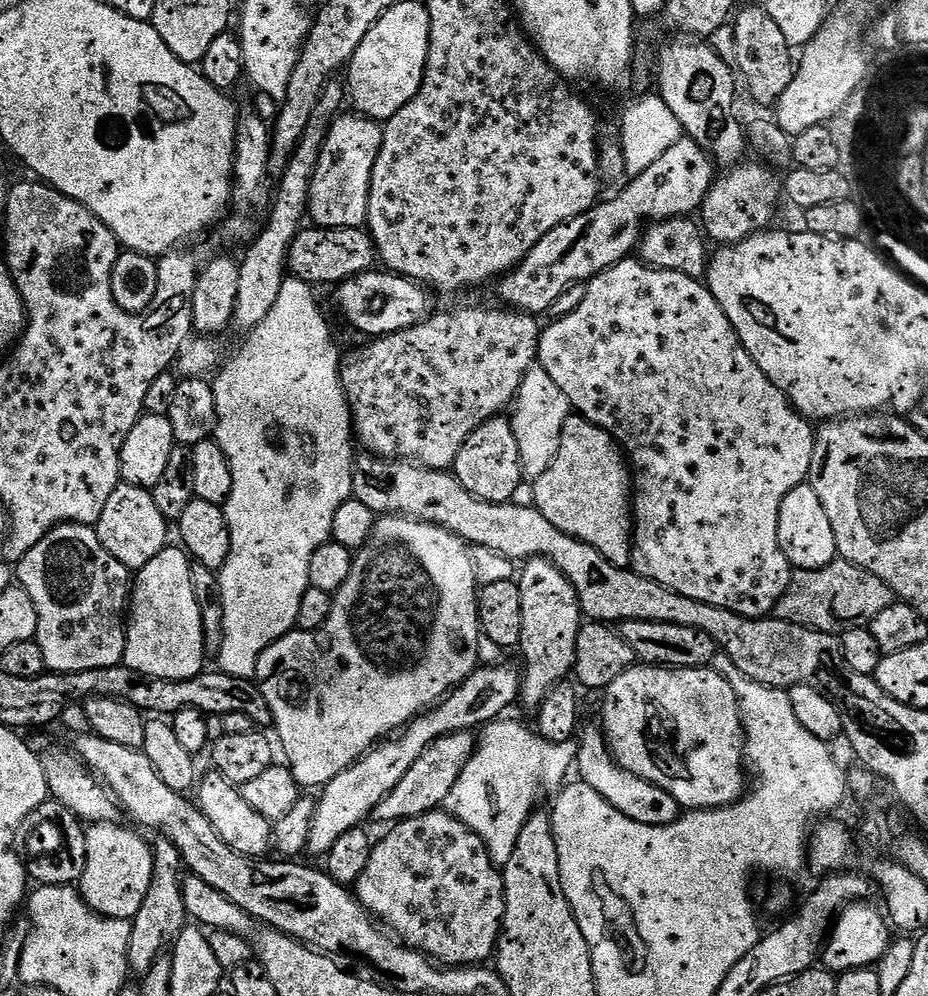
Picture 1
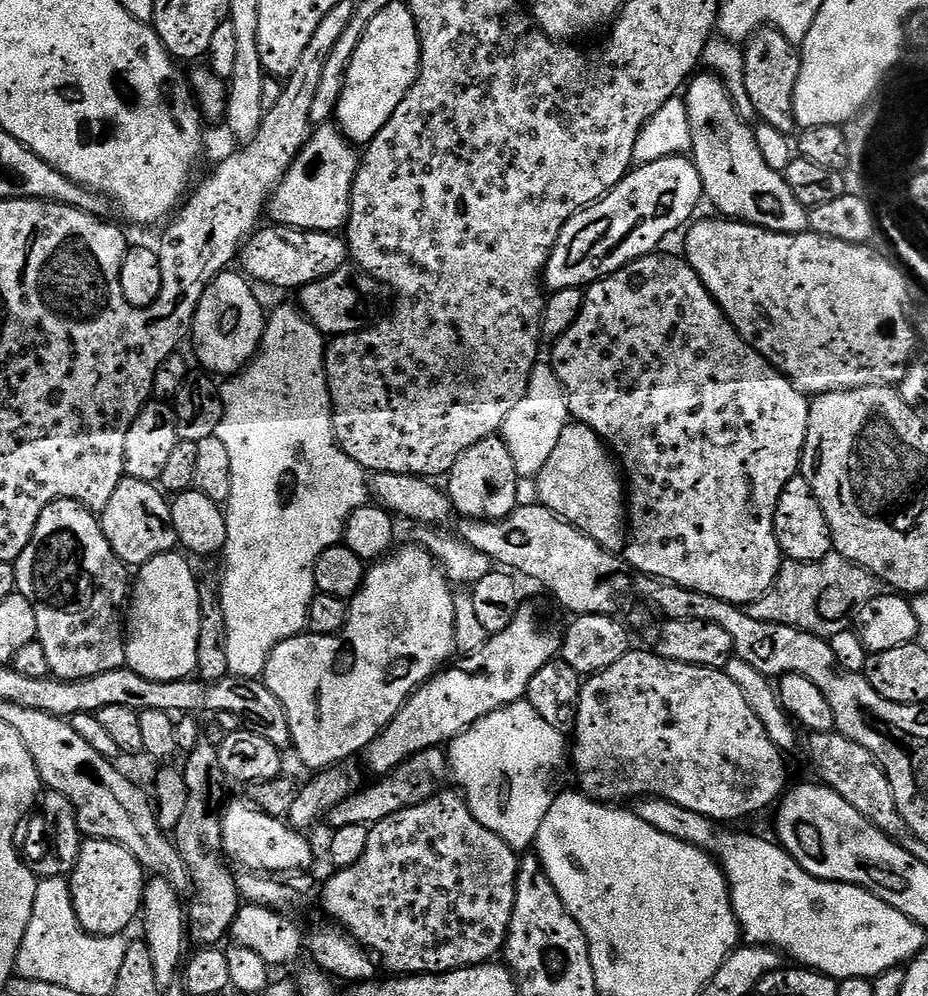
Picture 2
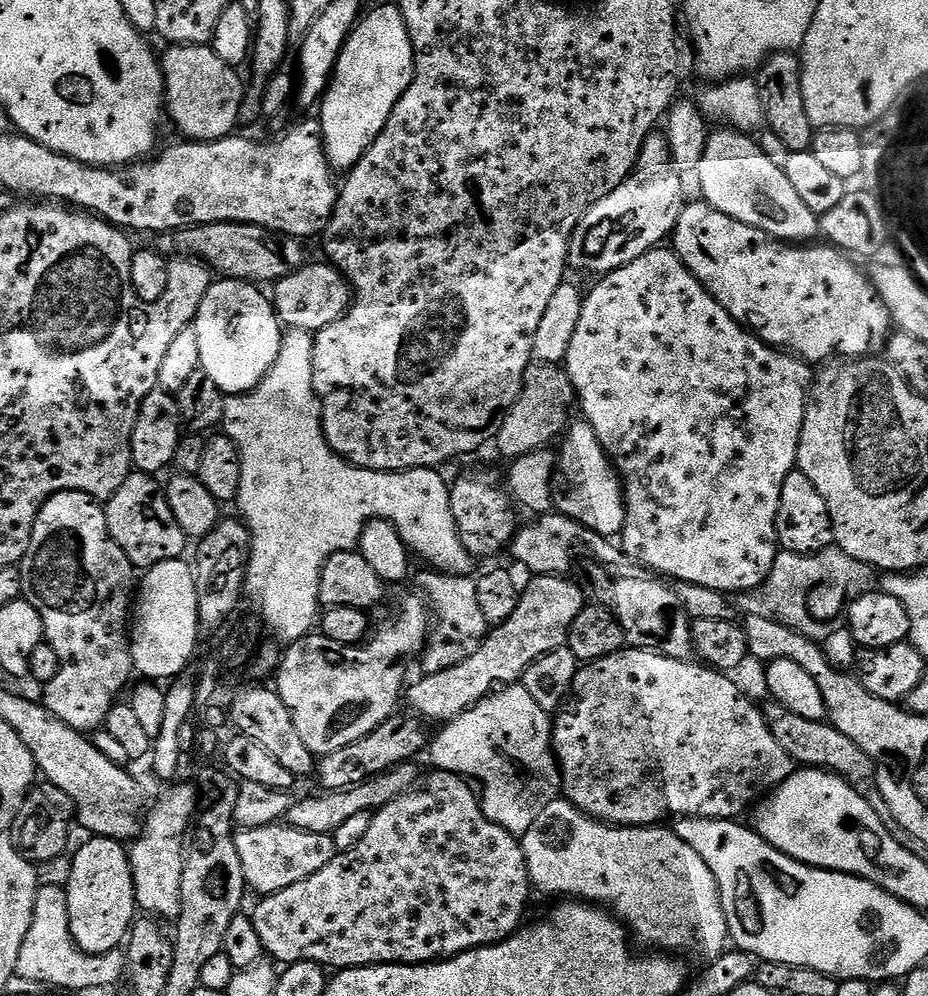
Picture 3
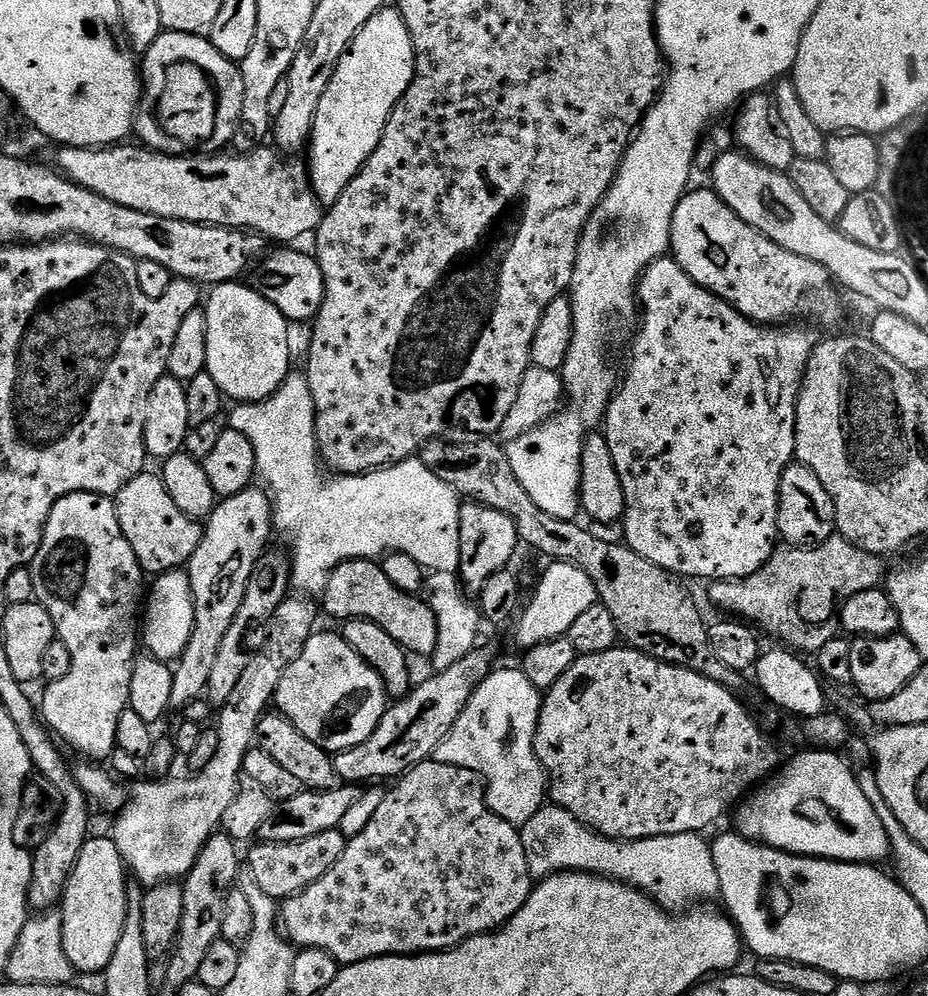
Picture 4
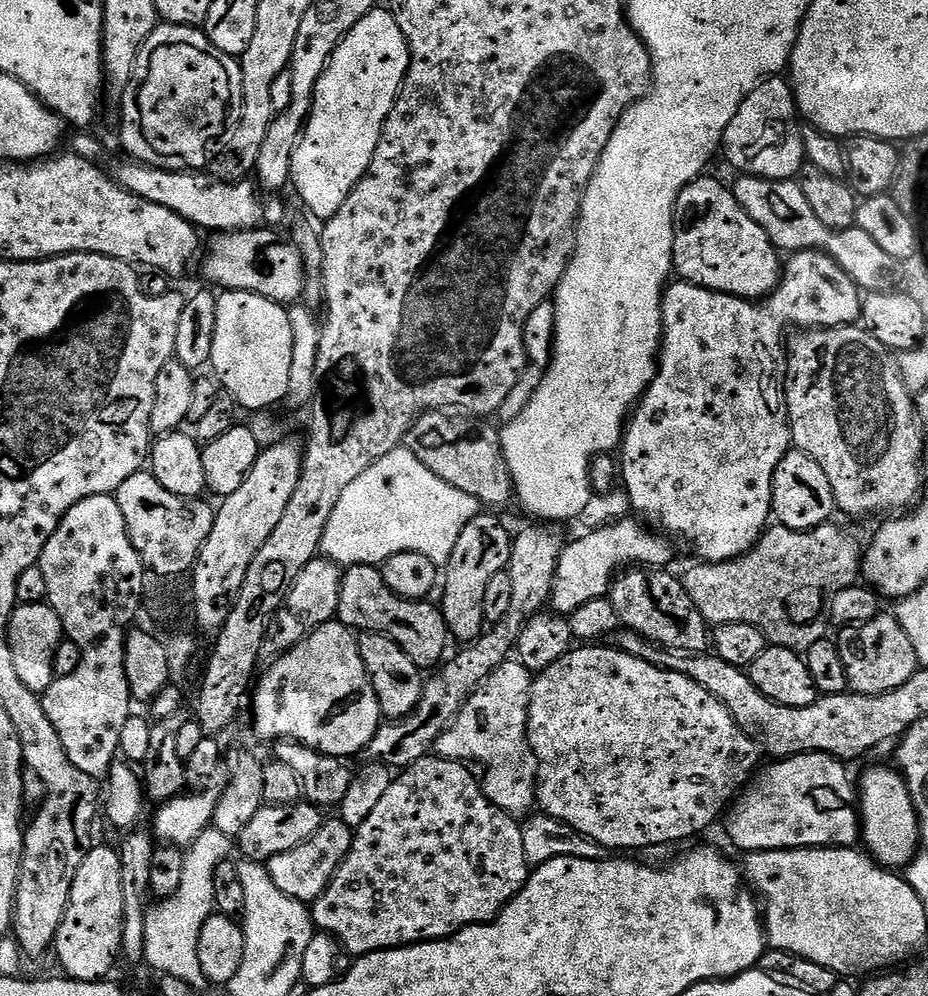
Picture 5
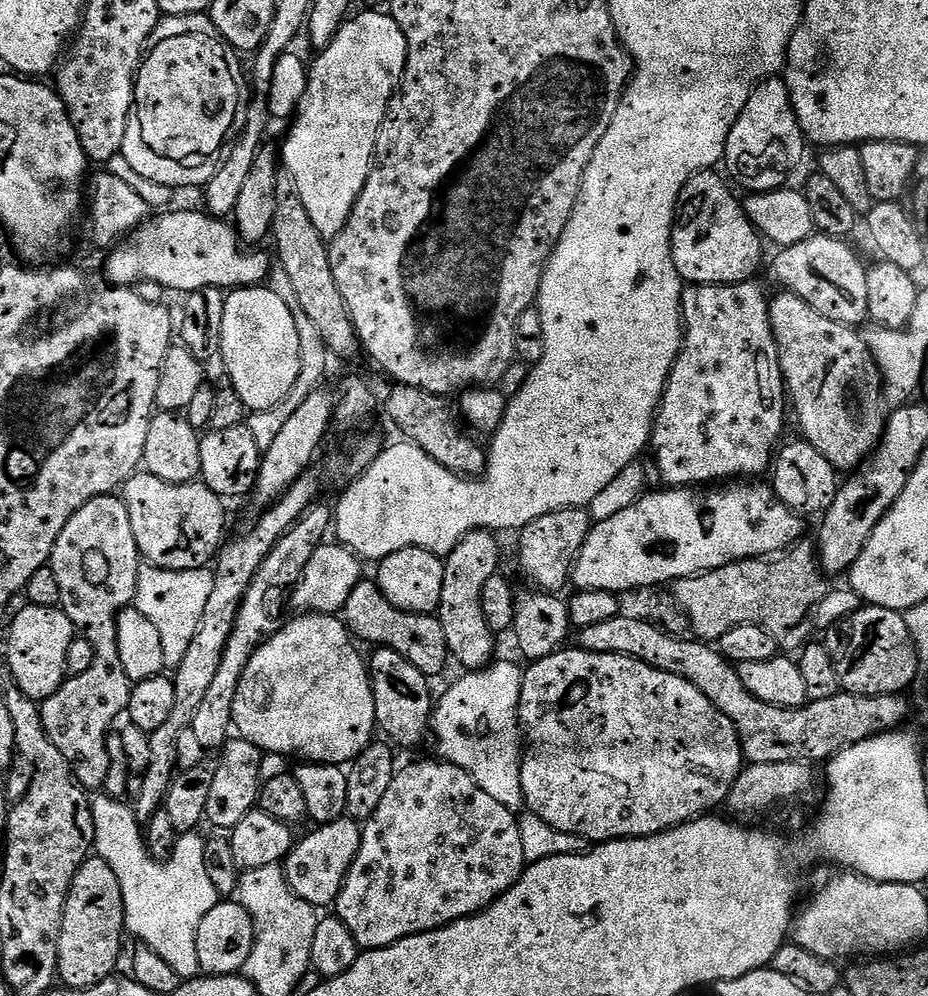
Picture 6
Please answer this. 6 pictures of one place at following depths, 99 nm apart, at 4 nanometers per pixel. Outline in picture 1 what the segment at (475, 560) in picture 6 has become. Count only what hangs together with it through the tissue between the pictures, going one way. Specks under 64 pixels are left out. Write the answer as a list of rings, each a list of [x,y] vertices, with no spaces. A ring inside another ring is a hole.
[[[501,414],[482,422],[470,438],[458,450],[458,458],[454,465],[454,474],[466,490],[474,498],[491,504],[506,504],[517,499],[516,491],[524,480],[522,466],[518,458],[518,442],[514,438],[512,421],[507,415]]]

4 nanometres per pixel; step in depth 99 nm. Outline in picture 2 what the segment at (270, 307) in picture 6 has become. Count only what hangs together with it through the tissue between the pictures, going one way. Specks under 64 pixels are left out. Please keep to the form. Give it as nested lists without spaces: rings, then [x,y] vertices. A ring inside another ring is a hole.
[[[225,270],[212,279],[212,285],[202,294],[202,302],[196,311],[192,323],[190,344],[196,347],[196,356],[205,364],[207,371],[212,374],[221,372],[224,378],[231,377],[241,371],[259,353],[260,340],[264,337],[266,311],[260,305],[258,297],[252,293],[253,285],[239,271]]]

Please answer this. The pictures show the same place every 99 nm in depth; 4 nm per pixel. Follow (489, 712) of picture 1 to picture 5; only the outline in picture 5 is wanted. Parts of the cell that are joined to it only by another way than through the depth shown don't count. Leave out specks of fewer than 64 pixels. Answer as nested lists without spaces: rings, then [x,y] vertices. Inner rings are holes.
[[[625,518],[607,524],[605,528],[585,531],[581,540],[565,543],[554,574],[550,608],[553,613],[567,614],[578,610],[582,602],[608,596],[614,577],[629,566],[663,569],[672,560],[673,541],[636,518]]]

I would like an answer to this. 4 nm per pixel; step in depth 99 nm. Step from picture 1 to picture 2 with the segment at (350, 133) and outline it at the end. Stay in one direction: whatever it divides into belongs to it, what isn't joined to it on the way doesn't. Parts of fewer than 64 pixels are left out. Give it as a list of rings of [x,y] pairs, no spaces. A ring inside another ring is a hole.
[[[335,123],[317,124],[294,158],[287,174],[273,190],[266,216],[273,225],[298,230],[339,233],[348,223],[352,187],[362,156]]]

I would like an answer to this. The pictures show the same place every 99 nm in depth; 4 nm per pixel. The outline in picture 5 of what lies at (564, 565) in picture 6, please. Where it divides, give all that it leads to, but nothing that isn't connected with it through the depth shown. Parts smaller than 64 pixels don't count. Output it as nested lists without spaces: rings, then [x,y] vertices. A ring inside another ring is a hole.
[[[536,527],[540,528],[524,528],[513,535],[510,562],[506,569],[510,574],[511,601],[502,622],[491,625],[471,644],[463,645],[453,660],[445,659],[442,667],[427,677],[422,698],[411,716],[405,716],[399,722],[381,723],[366,749],[367,755],[372,755],[369,757],[375,763],[387,764],[393,770],[403,770],[429,755],[435,749],[436,739],[452,725],[452,719],[460,713],[469,696],[478,691],[486,678],[490,678],[490,674],[494,674],[494,670],[498,670],[498,666],[506,663],[515,653],[526,622],[539,616],[551,601],[554,574],[558,570],[558,558],[566,540],[552,529],[555,527]]]

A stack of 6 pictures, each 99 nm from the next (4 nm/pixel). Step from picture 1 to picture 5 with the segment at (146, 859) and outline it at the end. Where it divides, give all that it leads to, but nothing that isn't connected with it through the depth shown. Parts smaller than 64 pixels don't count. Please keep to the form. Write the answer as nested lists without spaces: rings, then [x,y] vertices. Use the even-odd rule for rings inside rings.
[[[115,847],[89,848],[78,874],[74,874],[68,895],[66,914],[62,926],[56,931],[54,953],[64,967],[63,975],[70,980],[105,979],[108,971],[121,959],[122,953],[122,866]]]

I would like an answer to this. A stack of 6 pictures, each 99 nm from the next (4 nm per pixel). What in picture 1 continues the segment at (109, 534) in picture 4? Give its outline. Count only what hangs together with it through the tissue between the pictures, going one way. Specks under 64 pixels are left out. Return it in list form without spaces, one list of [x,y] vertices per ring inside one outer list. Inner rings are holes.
[[[60,524],[56,528],[50,529],[32,549],[18,561],[14,568],[14,576],[19,587],[34,598],[34,606],[38,610],[38,630],[36,631],[36,641],[38,646],[42,646],[42,658],[46,658],[46,669],[48,672],[85,672],[86,670],[102,670],[103,668],[114,668],[123,665],[124,647],[126,646],[126,609],[130,604],[130,570],[118,562],[118,558],[111,556],[102,546],[98,538],[95,527],[87,524]]]

